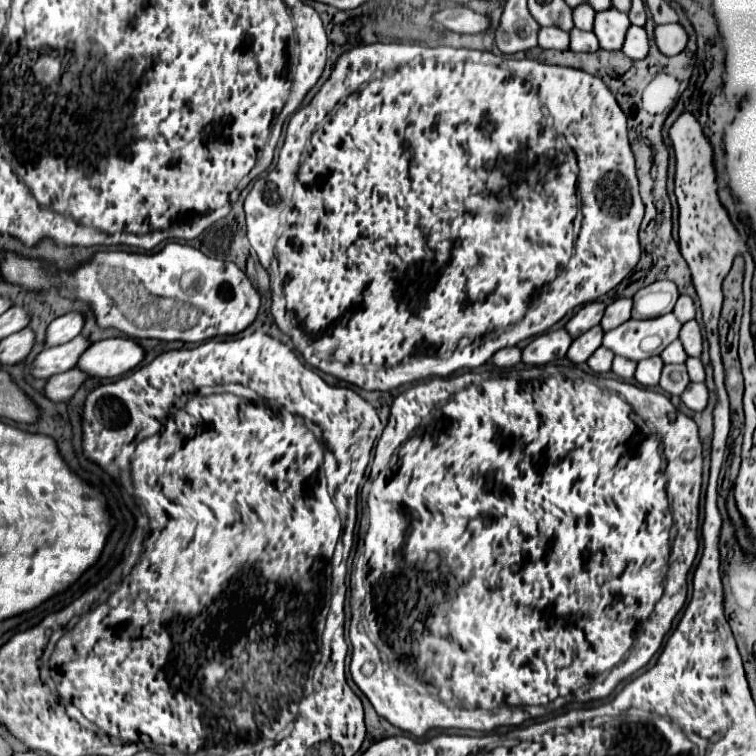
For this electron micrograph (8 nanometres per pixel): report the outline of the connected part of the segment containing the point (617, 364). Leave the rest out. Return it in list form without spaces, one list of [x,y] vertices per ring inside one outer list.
[[[616,357],[612,361],[612,373],[624,381],[630,381],[634,377],[634,369],[636,369],[636,361],[630,361],[624,357]]]

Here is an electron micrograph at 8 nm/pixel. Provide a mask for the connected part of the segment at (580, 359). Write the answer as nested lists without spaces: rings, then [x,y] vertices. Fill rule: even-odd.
[[[592,327],[590,331],[586,331],[586,333],[582,333],[580,337],[576,337],[574,339],[574,343],[568,347],[568,351],[566,351],[566,359],[570,361],[570,363],[584,363],[596,349],[598,349],[598,345],[600,345],[600,341],[602,341],[602,329],[600,327]]]

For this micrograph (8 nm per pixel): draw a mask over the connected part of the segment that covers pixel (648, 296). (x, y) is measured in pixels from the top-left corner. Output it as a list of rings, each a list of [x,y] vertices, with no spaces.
[[[654,281],[646,285],[632,297],[632,319],[654,319],[670,313],[678,295],[680,293],[672,281]]]

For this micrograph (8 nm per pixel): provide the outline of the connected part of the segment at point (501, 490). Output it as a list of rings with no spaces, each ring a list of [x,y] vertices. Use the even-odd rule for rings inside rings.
[[[544,365],[544,367],[512,367],[512,369],[522,369],[522,375],[484,379],[484,375],[478,373],[464,373],[446,379],[434,377],[410,387],[408,391],[400,393],[394,399],[390,421],[376,445],[367,482],[367,484],[372,482],[370,493],[366,497],[368,522],[361,522],[359,531],[362,540],[359,550],[364,546],[366,563],[356,563],[354,565],[356,569],[352,573],[352,583],[362,583],[362,591],[358,591],[358,615],[350,625],[350,641],[354,643],[350,673],[358,689],[368,697],[368,701],[372,703],[372,707],[380,717],[388,719],[394,727],[408,731],[416,737],[422,737],[432,727],[474,729],[486,733],[492,731],[494,727],[520,726],[530,715],[540,717],[544,713],[550,713],[566,705],[564,701],[560,703],[558,697],[568,697],[576,701],[608,697],[620,681],[636,673],[652,659],[652,655],[660,649],[662,639],[672,625],[672,619],[684,607],[686,601],[686,575],[698,551],[696,529],[698,529],[698,501],[702,487],[702,445],[698,439],[696,423],[684,413],[676,411],[676,407],[664,395],[650,393],[648,389],[640,389],[616,379],[604,379],[604,377],[590,379],[590,373],[578,367]],[[662,455],[666,455],[666,479],[662,471],[664,469]],[[666,491],[670,491],[670,503],[674,505],[674,539],[670,535],[672,515]],[[404,567],[410,579],[406,579],[406,575],[390,573],[390,571],[402,571]],[[414,605],[418,607],[426,605],[438,609],[432,617],[426,615],[424,619],[414,615],[416,609]],[[480,609],[484,609],[484,619],[480,617],[478,621],[476,615]],[[404,625],[426,625],[424,638],[418,645],[416,639],[410,639],[414,627],[406,629]],[[366,663],[374,665],[372,673],[362,671]]]

